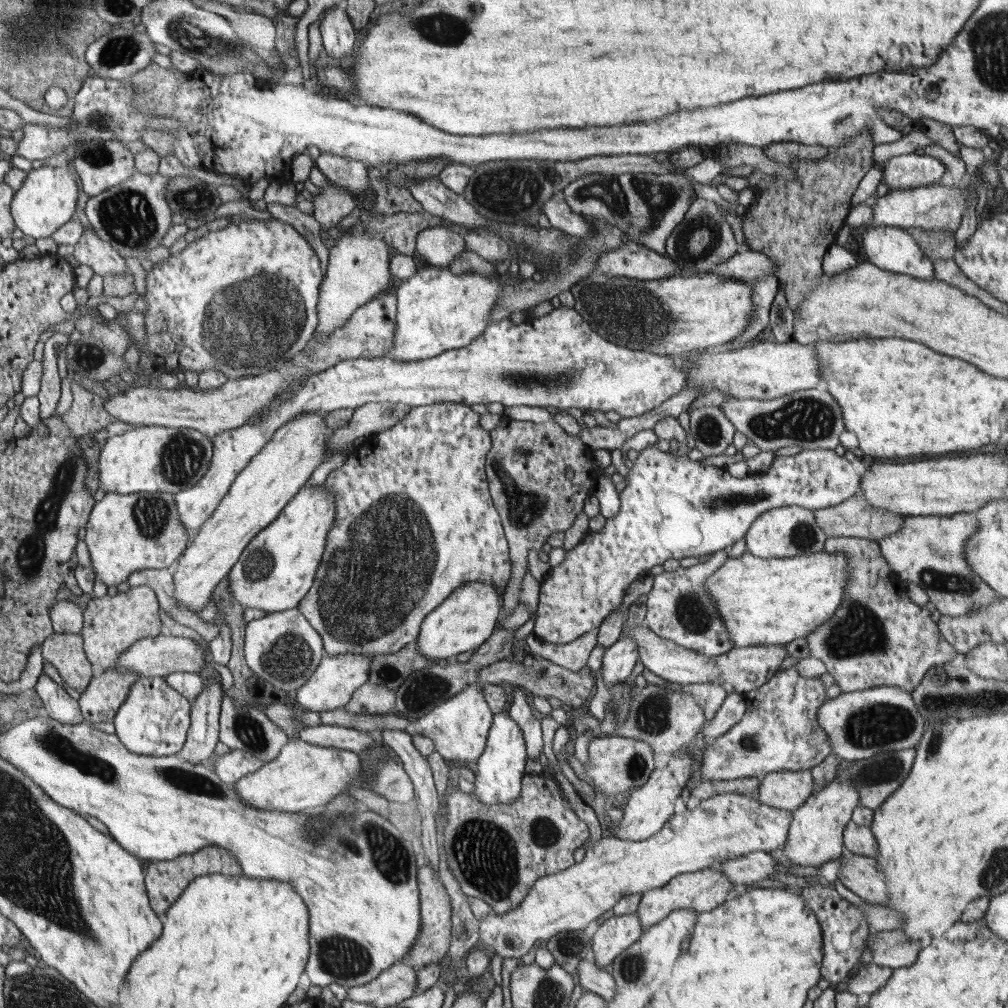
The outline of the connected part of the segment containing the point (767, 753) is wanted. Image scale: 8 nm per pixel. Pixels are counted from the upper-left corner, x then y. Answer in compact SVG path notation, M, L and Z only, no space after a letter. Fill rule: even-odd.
M796 668L784 669L770 677L762 686L742 694L746 702L746 714L729 732L707 743L700 760L698 774L702 781L734 780L748 777L759 779L768 773L783 770L802 771L819 765L831 752L824 732L818 726L818 708L830 699L826 696L826 686L818 677L800 676Z

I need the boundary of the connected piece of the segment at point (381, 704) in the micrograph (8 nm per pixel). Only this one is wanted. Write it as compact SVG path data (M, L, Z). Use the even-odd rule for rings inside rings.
M364 683L343 707L352 714L392 714L395 705L396 690Z

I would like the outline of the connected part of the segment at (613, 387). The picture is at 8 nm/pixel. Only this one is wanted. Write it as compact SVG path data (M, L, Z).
M560 305L551 312L535 317L530 322L516 316L506 316L502 320L488 325L484 333L476 338L472 344L459 349L449 350L434 358L414 360L414 362L396 362L392 358L376 357L372 359L355 358L340 361L331 369L313 374L304 381L304 385L284 403L270 409L268 415L260 421L248 420L236 429L228 429L212 437L214 454L211 459L210 470L192 489L176 493L176 503L179 506L179 515L183 526L187 528L190 538L196 537L200 526L211 518L219 508L224 496L231 489L232 482L242 470L251 462L251 459L260 453L264 445L280 429L280 426L291 422L300 414L310 412L332 412L338 408L357 409L368 402L402 402L411 407L421 407L440 402L453 402L470 406L471 404L490 404L500 402L505 407L535 406L545 409L547 406L567 410L570 407L581 410L601 410L602 412L616 412L621 418L632 418L650 412L660 406L670 397L678 394L686 380L688 380L688 361L685 356L660 355L652 351L632 350L608 342L592 330L591 325L581 314L572 308Z

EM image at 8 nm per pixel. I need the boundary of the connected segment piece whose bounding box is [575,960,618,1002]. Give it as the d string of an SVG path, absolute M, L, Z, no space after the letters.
M582 960L578 964L575 976L585 991L598 994L607 1002L611 1002L618 992L615 978L595 965L593 960Z

